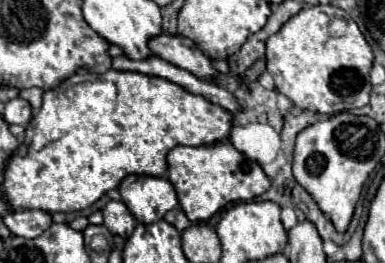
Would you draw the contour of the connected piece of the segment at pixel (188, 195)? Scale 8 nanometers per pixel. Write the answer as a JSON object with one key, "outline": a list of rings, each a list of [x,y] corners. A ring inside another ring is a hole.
{"outline":[[[214,142],[214,144],[194,146],[194,148],[176,146],[168,152],[166,160],[168,160],[168,180],[174,184],[178,202],[180,202],[182,210],[186,212],[186,216],[190,218],[190,222],[206,222],[210,216],[214,216],[224,206],[238,202],[238,200],[244,200],[244,202],[252,200],[270,188],[270,180],[264,174],[264,170],[260,168],[260,164],[242,156],[242,152],[238,152],[230,142]]]}

